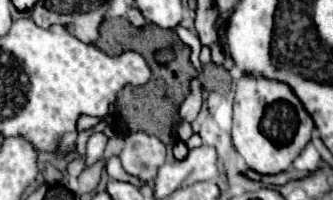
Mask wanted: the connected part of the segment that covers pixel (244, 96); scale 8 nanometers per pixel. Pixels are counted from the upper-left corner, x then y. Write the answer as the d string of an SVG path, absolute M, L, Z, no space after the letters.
M249 73L239 77L233 113L233 145L257 173L275 175L285 171L311 141L313 127L311 115L303 109L299 97L291 93L289 85L267 77L251 77Z

